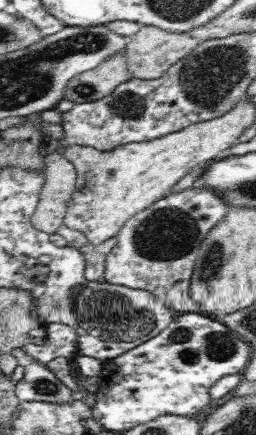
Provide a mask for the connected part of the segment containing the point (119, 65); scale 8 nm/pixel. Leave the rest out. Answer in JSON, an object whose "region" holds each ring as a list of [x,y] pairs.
{"region":[[[125,52],[117,53],[96,68],[86,70],[70,78],[65,88],[64,99],[74,104],[94,102],[108,96],[123,82],[131,79]]]}

